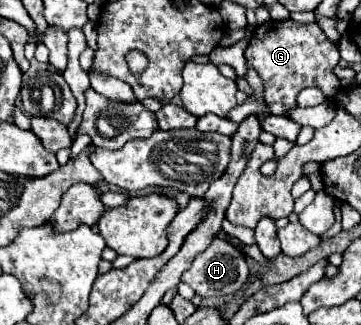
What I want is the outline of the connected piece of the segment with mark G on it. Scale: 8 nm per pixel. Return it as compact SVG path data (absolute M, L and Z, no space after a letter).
M269 20L265 24L259 24L253 30L245 58L247 64L261 76L265 86L263 98L271 108L271 114L275 116L285 116L291 108L295 108L297 94L307 86L319 86L327 98L333 98L339 90L339 80L333 74L333 68L337 66L341 56L337 44L323 34L317 22L299 24L295 20Z

